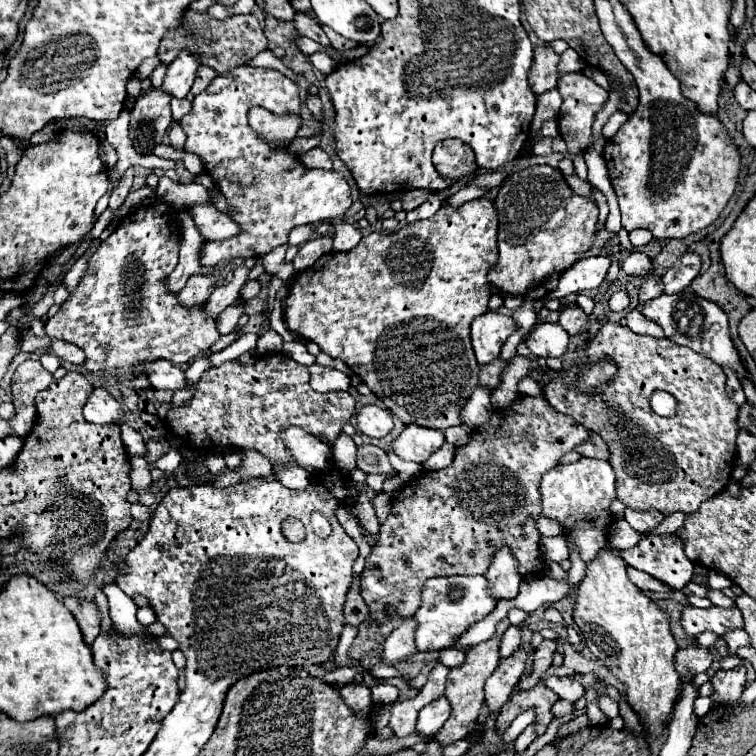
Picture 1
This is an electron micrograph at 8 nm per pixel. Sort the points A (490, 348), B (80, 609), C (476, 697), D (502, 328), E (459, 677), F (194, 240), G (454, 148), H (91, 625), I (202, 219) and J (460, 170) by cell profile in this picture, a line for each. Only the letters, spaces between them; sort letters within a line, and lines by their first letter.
A D
B H
C E
F
G J
I

